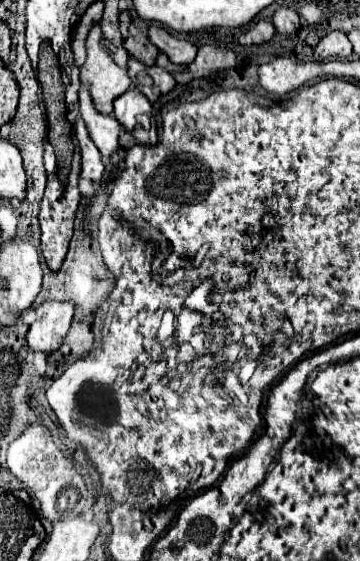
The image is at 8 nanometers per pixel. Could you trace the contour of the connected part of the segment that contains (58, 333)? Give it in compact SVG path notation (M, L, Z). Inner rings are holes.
M56 300L44 302L36 310L36 320L32 322L26 334L28 348L44 354L52 354L54 350L58 350L70 328L72 316L74 316L74 304Z

